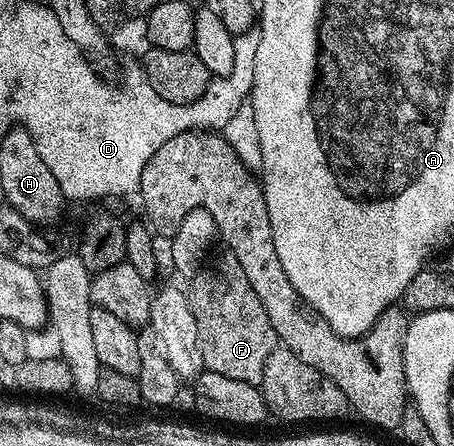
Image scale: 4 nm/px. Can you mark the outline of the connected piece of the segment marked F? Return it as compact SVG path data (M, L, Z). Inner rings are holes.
M225 252L216 262L205 264L191 278L190 300L192 314L198 323L198 343L204 360L204 369L209 373L226 375L226 379L238 379L242 383L259 386L266 359L278 347L278 338L262 307L262 299L254 295L242 263L233 253Z

